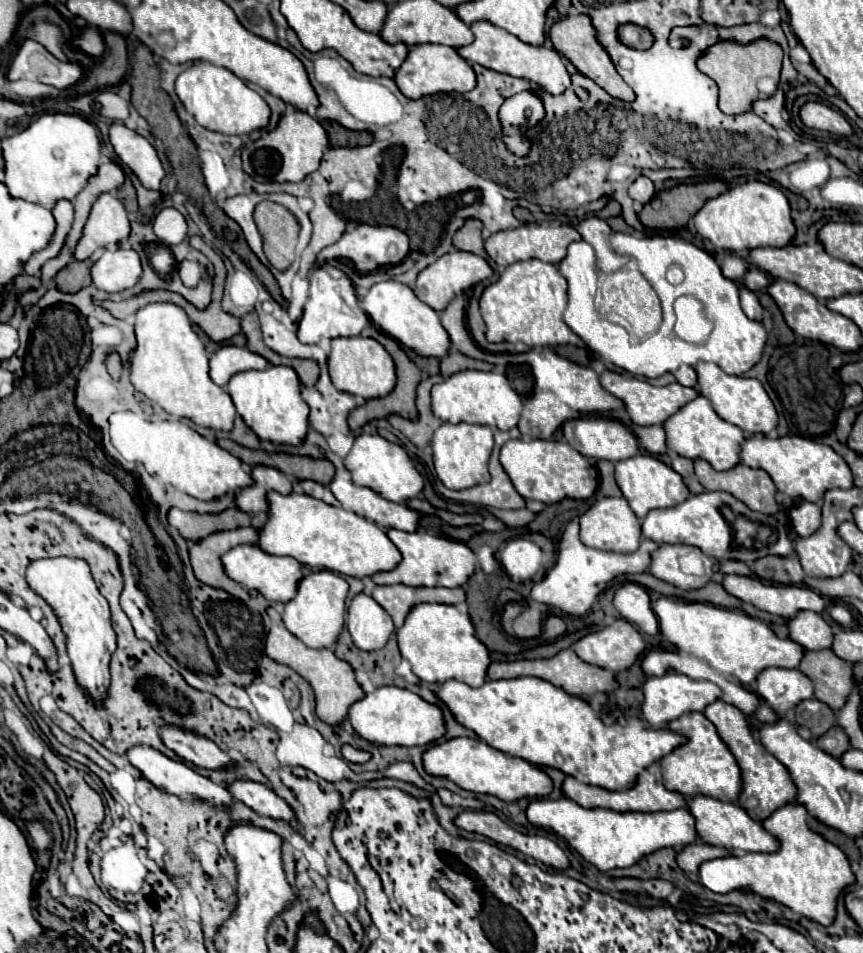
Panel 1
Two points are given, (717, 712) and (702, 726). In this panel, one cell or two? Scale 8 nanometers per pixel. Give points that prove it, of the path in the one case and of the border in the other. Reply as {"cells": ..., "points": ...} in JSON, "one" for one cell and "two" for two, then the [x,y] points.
{"cells":"two","points":[[704,712],[704,715],[714,723],[718,730],[718,735],[728,745],[740,766],[742,772],[742,792],[739,797]]}

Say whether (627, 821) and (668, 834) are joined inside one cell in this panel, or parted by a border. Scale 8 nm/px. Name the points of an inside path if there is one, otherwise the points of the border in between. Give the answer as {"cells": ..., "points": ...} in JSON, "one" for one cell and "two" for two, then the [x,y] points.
{"cells":"one","points":[[666,841]]}

